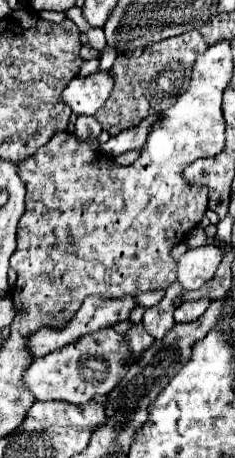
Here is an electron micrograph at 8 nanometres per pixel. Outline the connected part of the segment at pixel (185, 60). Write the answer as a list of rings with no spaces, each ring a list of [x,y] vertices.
[[[191,29],[179,37],[169,37],[159,43],[151,43],[143,49],[117,55],[111,77],[115,81],[113,91],[107,103],[95,113],[95,119],[103,125],[109,135],[117,135],[125,129],[135,127],[147,115],[159,115],[169,109],[179,93],[187,91],[187,83],[191,79],[191,67],[199,53],[203,53],[209,45],[205,43],[199,29]]]

